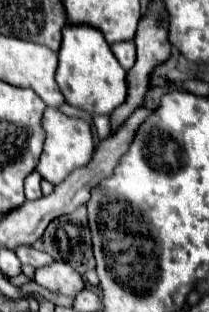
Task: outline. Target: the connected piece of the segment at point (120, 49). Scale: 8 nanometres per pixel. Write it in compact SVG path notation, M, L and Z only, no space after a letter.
M121 41L121 43L111 45L111 49L113 49L113 55L117 57L117 61L121 63L121 67L125 71L129 71L135 63L135 43L133 41Z

